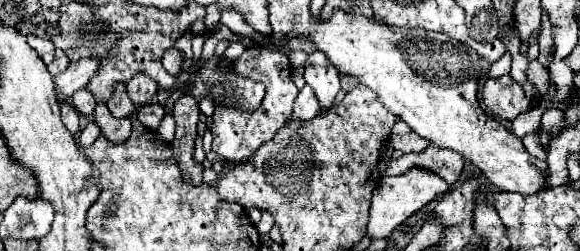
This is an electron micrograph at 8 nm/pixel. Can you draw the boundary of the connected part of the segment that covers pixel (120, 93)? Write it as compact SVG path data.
M116 82L116 84L114 84L112 96L110 96L110 100L106 102L106 106L108 106L108 110L112 112L112 116L116 116L116 118L130 116L130 114L134 114L134 110L136 110L136 106L132 104L132 100L128 98L126 84L122 84L122 82Z

